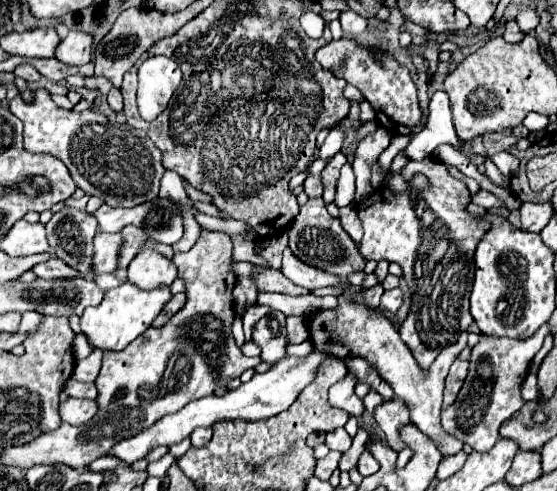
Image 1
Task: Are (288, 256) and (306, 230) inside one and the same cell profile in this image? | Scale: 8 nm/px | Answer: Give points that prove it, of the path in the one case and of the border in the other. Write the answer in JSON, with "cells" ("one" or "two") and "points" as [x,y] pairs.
{"cells":"two","points":[[288,247],[301,262],[313,268],[323,270],[324,273],[334,274],[336,277],[342,278],[343,283]]}

